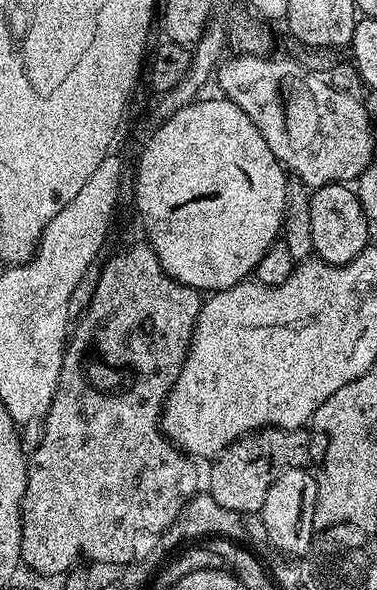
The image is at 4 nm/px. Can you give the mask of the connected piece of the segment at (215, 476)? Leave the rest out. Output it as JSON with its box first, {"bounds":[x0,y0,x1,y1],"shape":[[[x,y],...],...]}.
{"bounds":[209,429,311,514],"shape":[[[306,429],[297,430],[255,430],[229,444],[216,454],[211,466],[209,492],[221,508],[229,508],[238,514],[258,514],[265,504],[273,480],[287,470],[301,470],[311,458],[311,438]]]}

